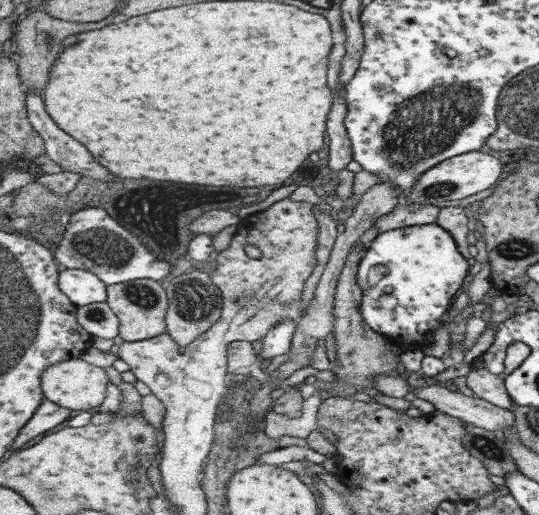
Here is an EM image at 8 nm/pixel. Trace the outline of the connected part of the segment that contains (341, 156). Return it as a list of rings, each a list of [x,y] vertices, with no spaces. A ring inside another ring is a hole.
[[[338,99],[334,101],[334,109],[330,113],[330,129],[328,129],[329,143],[329,166],[334,171],[346,169],[346,165],[350,161],[354,161],[353,149],[350,137],[348,137],[345,119],[349,112],[349,105],[346,99]]]

